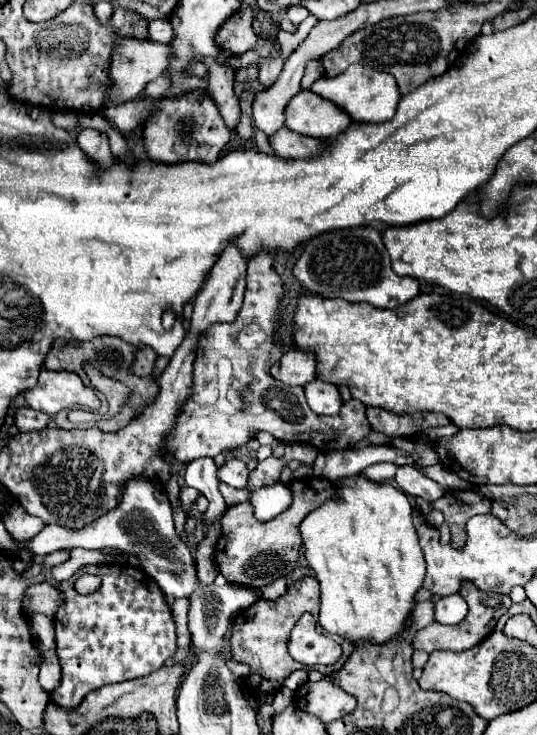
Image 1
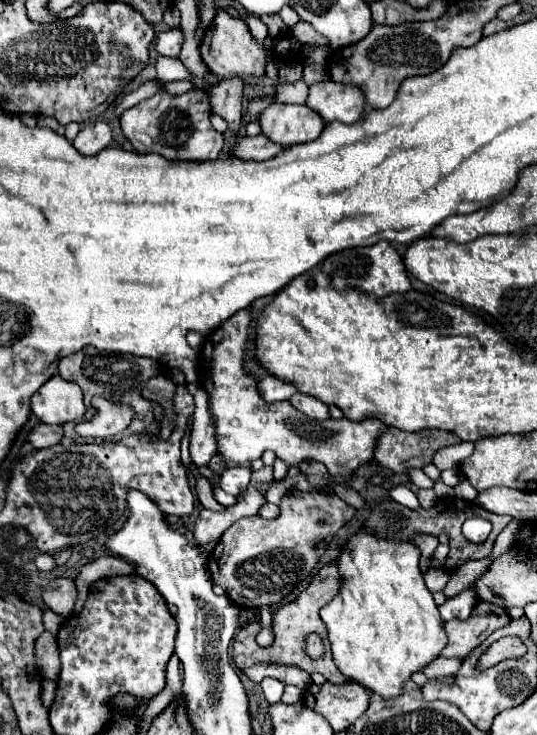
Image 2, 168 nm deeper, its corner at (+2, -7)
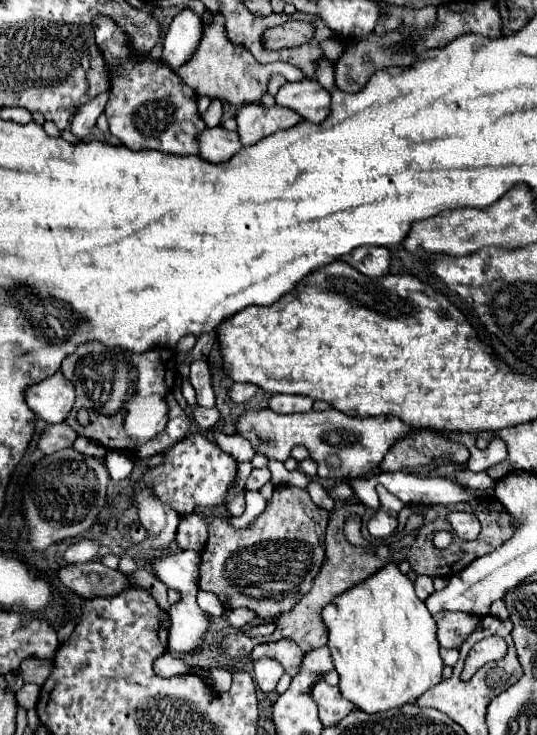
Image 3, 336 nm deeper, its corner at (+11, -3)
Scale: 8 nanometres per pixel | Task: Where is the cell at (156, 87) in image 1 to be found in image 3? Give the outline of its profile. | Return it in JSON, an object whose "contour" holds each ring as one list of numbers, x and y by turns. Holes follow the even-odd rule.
{"contour":[[217,19,217,23,211,23,209,27,205,27,203,39,201,39,197,51,175,73,183,79,183,83,193,87,199,97,207,95,211,99,221,99,221,101,233,103,233,105,257,103,261,99,261,95,267,91,269,77,275,73,283,75,287,81,301,81,305,77,305,75,301,75,301,69,293,67,291,63,281,63,281,61,269,63,269,65,257,63,253,59,253,55,249,51,245,51,245,47,229,43,229,37,225,35,225,29,221,27,221,19]]}

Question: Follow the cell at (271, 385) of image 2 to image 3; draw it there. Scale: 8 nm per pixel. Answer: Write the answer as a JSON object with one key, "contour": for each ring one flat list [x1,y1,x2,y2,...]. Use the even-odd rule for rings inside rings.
{"contour":[[235,383,235,385,231,387,231,393,229,393,229,395,231,395,233,401,243,403,243,401,255,397,257,393,259,393,259,387,253,385,253,383]]}

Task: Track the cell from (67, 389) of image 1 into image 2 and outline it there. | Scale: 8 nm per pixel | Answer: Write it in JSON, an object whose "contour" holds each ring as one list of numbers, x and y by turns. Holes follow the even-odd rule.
{"contour":[[54,375,32,395,32,413,48,425,64,425,86,413,82,389,76,383]]}

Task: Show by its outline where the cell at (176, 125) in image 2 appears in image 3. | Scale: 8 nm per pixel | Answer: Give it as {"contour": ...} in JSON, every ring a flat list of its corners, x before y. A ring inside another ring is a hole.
{"contour":[[109,17,95,19,95,41,111,67,111,99,105,107,109,131,131,151,155,149,173,155,197,155,205,121,197,113,197,95,163,61,131,55,127,35]]}

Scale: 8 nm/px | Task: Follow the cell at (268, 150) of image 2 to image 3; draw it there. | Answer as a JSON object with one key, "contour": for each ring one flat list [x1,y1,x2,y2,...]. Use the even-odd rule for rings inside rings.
{"contour":[[223,127,205,129,199,135,199,155,209,163,225,163,229,157,237,155,243,149,243,143,237,131,227,131]]}

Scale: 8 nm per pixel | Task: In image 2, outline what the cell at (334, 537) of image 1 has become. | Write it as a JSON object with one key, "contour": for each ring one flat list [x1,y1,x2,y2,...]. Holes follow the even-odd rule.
{"contour":[[350,533,340,549,338,569,342,571,340,593,320,611,320,617,328,629,334,663,354,683,378,693,382,699,394,699,402,693,404,683,418,671,424,671,434,659,440,657,448,643,444,621,428,591,424,577,418,569,420,551,414,543,386,541,372,533]]}

